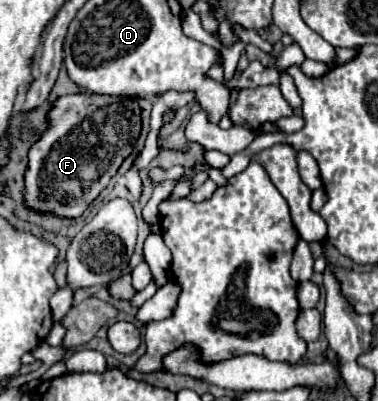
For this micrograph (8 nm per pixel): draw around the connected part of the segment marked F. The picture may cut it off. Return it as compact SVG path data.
M88 91L58 97L48 111L48 127L40 135L40 141L36 141L36 145L32 145L28 151L28 167L24 173L24 205L36 213L78 219L98 197L98 193L106 189L122 161L134 151L142 127L140 113L142 109L138 105L138 97L112 97Z

